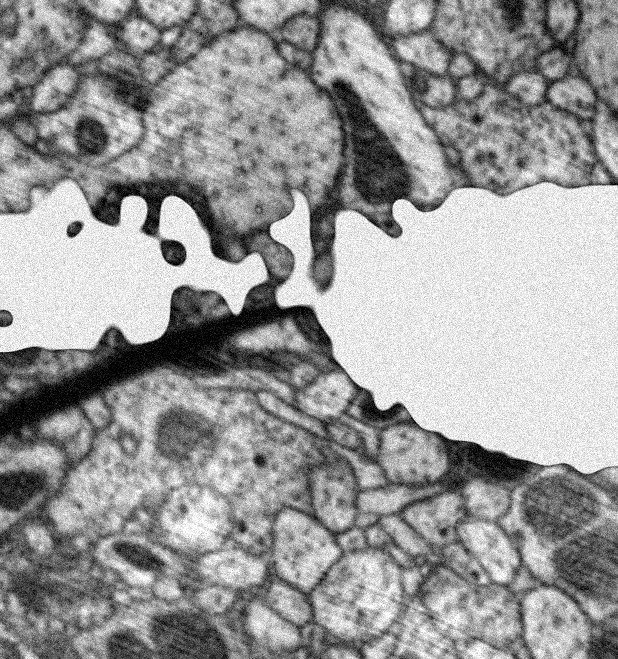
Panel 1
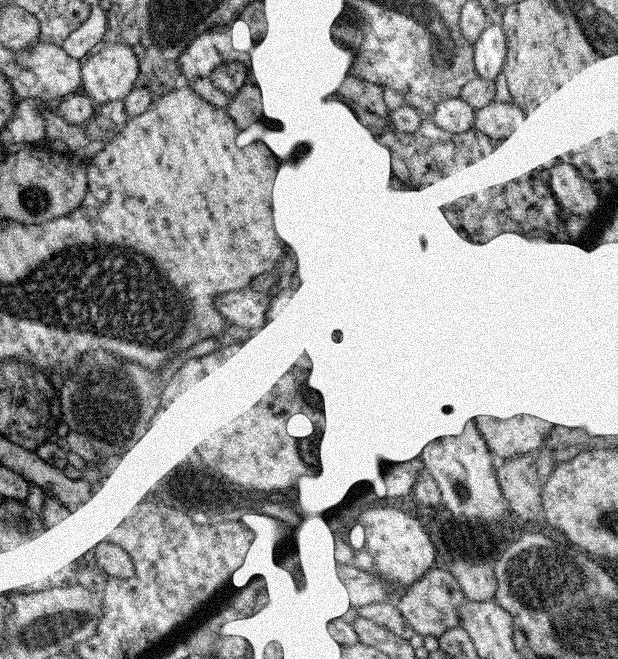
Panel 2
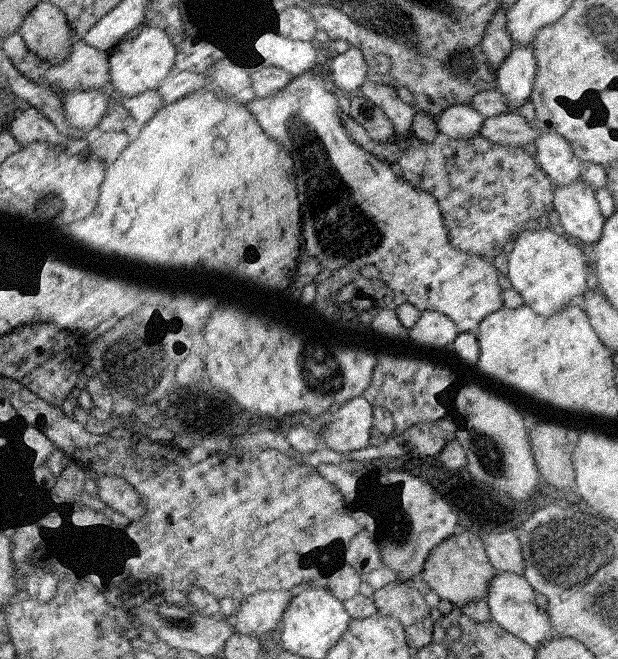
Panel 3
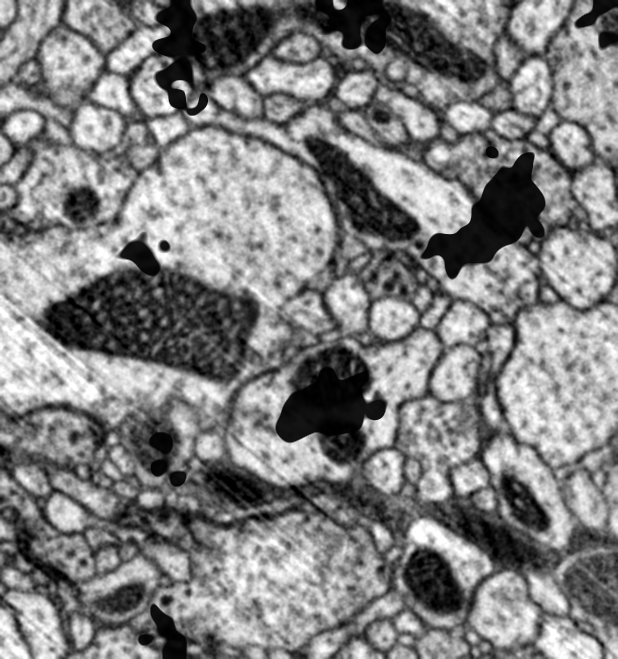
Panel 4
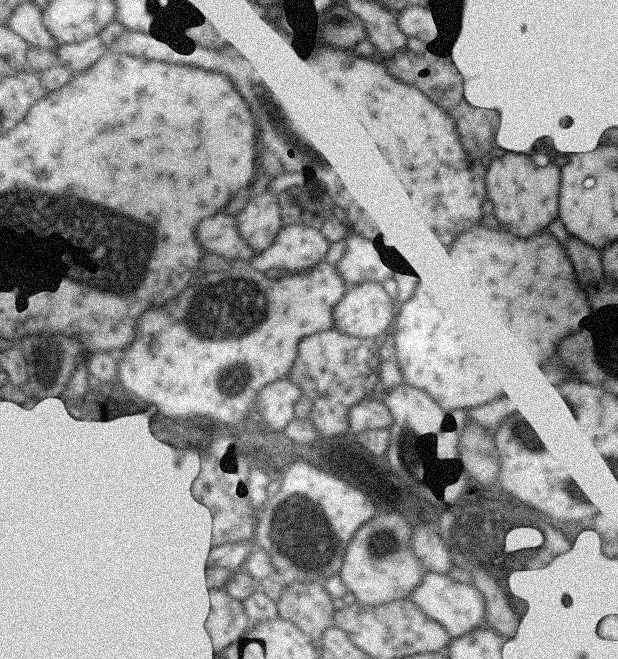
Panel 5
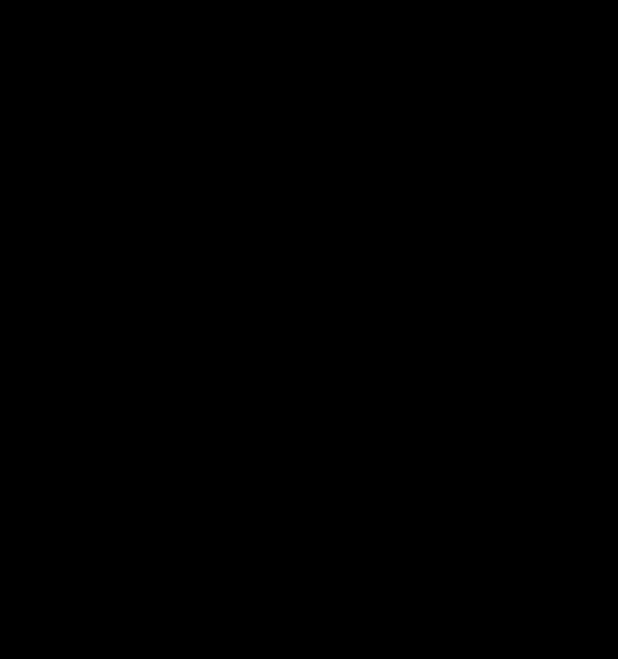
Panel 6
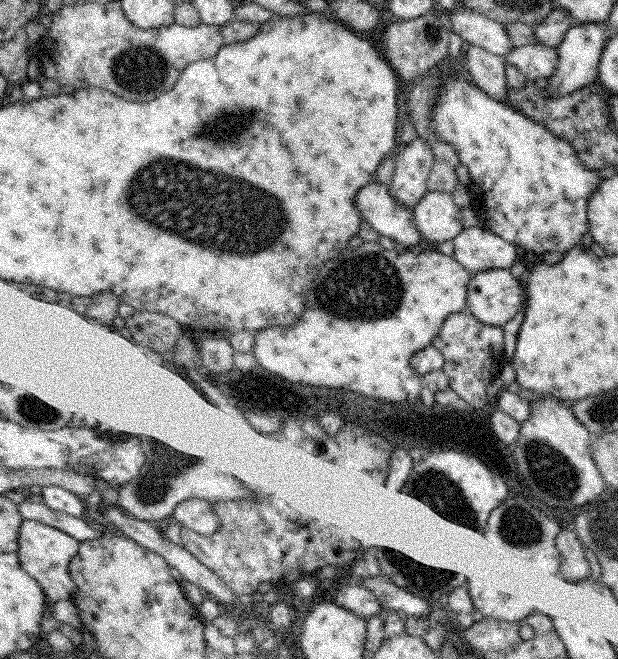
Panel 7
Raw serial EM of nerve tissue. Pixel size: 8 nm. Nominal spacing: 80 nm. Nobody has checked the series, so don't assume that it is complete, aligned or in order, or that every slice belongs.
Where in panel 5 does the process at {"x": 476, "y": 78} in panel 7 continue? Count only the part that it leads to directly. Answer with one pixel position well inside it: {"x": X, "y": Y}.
{"x": 382, "y": 25}

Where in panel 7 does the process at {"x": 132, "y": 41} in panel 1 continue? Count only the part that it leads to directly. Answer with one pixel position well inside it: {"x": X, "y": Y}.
{"x": 146, "y": 8}

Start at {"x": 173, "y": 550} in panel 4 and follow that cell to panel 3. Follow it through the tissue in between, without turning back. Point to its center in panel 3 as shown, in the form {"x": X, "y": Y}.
{"x": 118, "y": 494}

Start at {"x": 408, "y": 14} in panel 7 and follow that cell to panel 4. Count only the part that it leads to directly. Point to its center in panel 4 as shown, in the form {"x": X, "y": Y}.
{"x": 356, "y": 89}

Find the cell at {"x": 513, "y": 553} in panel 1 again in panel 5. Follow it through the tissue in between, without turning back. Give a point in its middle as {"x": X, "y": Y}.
{"x": 458, "y": 606}

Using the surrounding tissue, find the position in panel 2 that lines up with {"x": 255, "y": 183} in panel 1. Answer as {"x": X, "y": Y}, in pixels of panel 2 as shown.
{"x": 209, "y": 244}

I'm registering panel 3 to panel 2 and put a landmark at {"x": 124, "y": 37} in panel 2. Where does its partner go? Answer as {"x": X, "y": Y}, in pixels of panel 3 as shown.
{"x": 155, "y": 25}

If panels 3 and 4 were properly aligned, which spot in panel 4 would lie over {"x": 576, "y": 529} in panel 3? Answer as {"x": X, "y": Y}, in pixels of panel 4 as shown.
{"x": 611, "y": 560}

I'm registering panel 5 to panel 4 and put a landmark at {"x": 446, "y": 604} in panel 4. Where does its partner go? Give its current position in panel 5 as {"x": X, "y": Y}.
{"x": 315, "y": 548}

